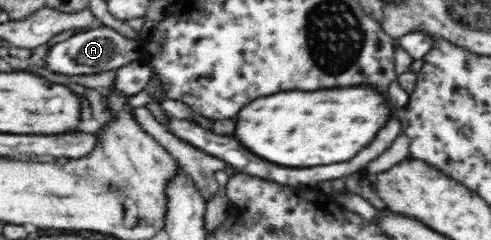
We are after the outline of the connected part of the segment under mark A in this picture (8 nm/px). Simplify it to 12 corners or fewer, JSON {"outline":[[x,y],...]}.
{"outline":[[109,26],[50,45],[49,71],[92,75],[143,59]]}

